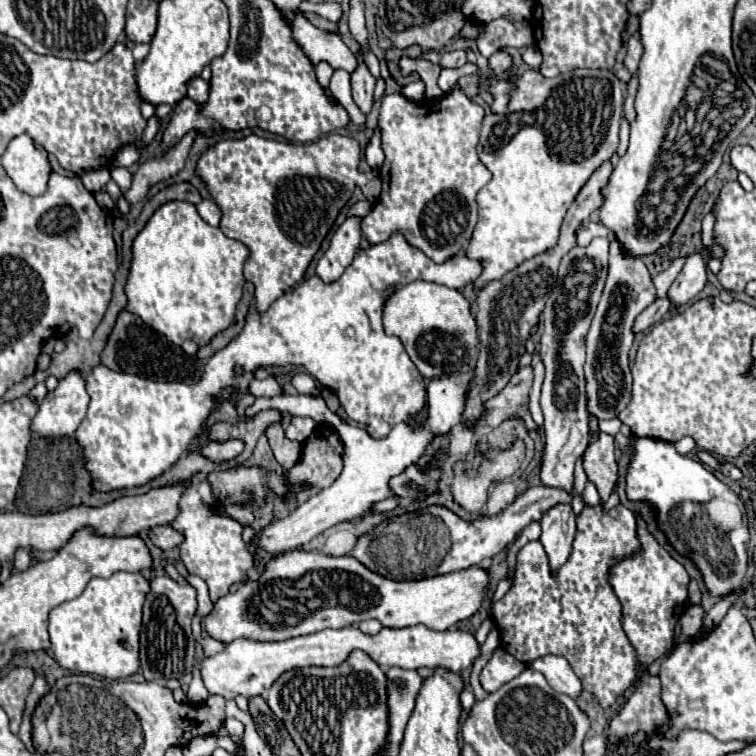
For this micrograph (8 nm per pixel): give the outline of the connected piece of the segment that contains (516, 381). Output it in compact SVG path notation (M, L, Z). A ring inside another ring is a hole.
M520 367L520 371L510 379L504 391L490 401L486 401L486 413L478 419L478 425L498 427L506 419L522 419L526 429L536 429L536 423L528 411L528 393L532 387L532 367Z

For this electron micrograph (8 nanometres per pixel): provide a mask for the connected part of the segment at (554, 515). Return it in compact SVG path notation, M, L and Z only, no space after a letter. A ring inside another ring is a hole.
M554 505L540 521L542 535L540 543L544 545L544 551L548 555L550 569L560 569L572 551L572 541L576 535L576 521L572 505Z

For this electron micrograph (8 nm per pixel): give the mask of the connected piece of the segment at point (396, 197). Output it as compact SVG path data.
M460 87L446 93L440 101L424 103L414 103L400 93L384 95L378 119L382 131L382 149L386 153L384 165L380 169L382 193L374 203L374 209L362 219L362 233L372 245L386 241L398 231L408 239L408 243L424 251L436 263L446 261L466 247L478 221L476 195L490 181L490 171L486 171L486 165L476 153L482 117L484 109L468 99Z

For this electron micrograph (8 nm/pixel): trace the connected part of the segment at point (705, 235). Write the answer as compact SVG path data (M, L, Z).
M710 209L702 219L702 243L704 245L710 245L712 233L714 233L714 209Z

